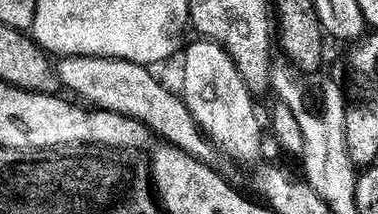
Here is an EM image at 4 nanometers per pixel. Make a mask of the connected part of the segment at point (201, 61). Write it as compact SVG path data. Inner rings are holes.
M196 40L183 51L184 90L182 97L190 108L201 130L220 147L225 155L240 162L261 161L264 134L260 131L260 118L256 115L254 95L242 78L234 60L216 42Z

